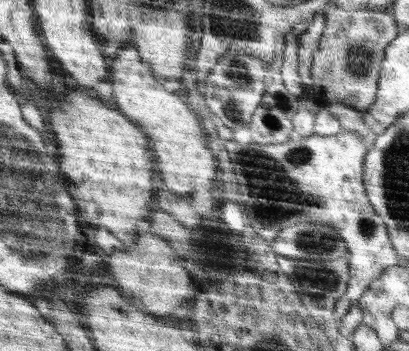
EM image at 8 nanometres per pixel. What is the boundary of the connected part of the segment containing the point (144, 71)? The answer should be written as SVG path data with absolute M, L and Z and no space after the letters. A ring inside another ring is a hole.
M126 47L114 61L114 87L118 105L124 109L124 113L142 123L146 133L150 133L150 141L154 141L154 149L158 149L158 169L168 189L184 197L188 197L192 191L210 191L218 173L218 161L206 145L200 121L178 95L168 93L152 77L150 65L142 59L136 47Z

